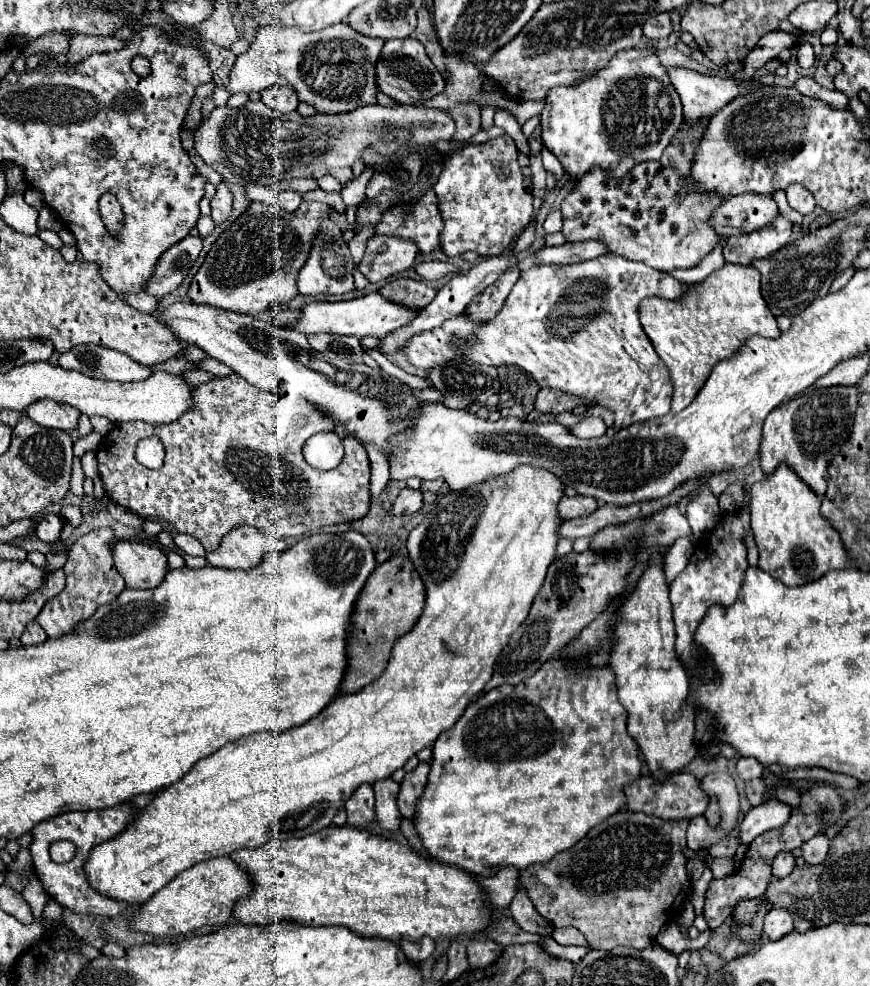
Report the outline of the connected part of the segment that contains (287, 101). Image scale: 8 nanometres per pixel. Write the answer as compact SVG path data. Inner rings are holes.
M270 87L266 91L260 93L260 101L266 103L274 113L278 115L286 115L292 113L298 107L298 97L290 87Z

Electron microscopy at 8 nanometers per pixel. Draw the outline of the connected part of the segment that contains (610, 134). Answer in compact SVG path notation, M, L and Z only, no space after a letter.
M626 49L596 75L572 87L554 87L542 113L542 143L572 177L592 167L624 175L636 163L658 159L682 121L682 105L666 69L648 49Z

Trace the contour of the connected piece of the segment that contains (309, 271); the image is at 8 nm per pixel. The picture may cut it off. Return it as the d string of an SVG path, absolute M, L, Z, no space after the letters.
M326 221L324 229L318 233L318 237L312 245L308 263L302 267L302 271L298 275L298 281L296 281L298 291L306 297L318 297L318 299L328 297L328 295L344 295L344 293L356 289L352 273L354 273L354 263L352 263L348 245L344 243L342 233L338 231L338 227Z

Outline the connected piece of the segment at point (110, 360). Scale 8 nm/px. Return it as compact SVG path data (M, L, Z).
M100 345L72 347L68 353L60 355L58 365L64 369L80 371L84 375L92 375L96 379L122 381L122 383L144 381L152 375L152 371L146 365L140 365L128 355Z

